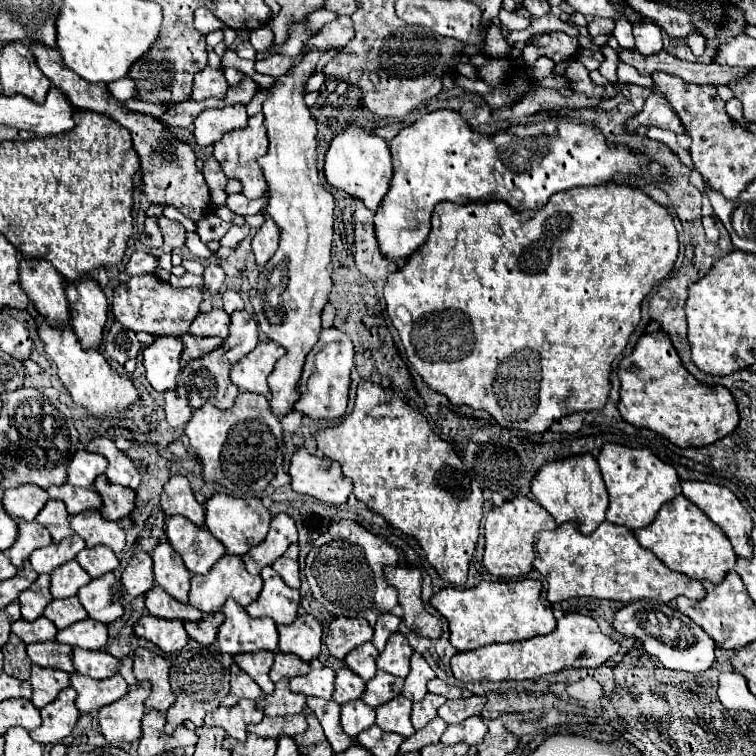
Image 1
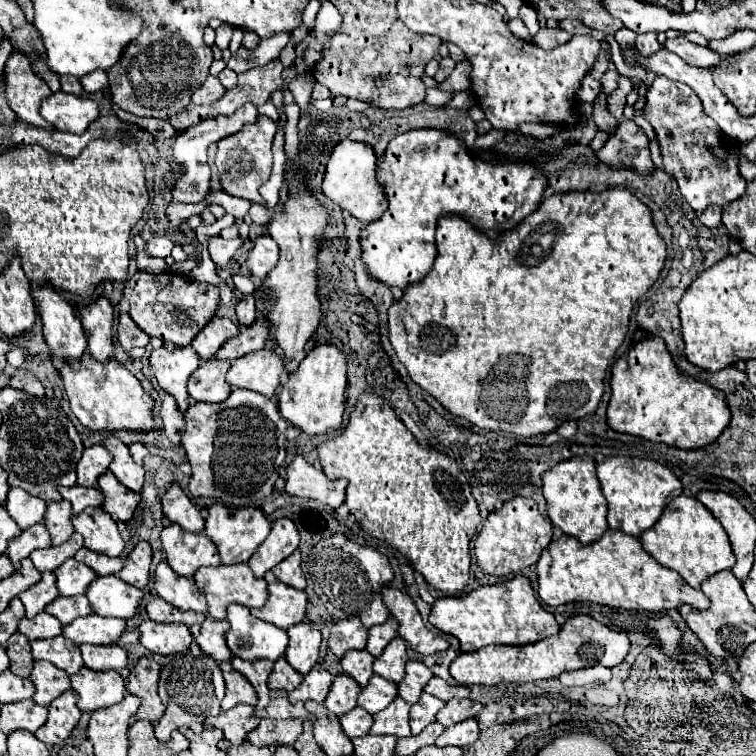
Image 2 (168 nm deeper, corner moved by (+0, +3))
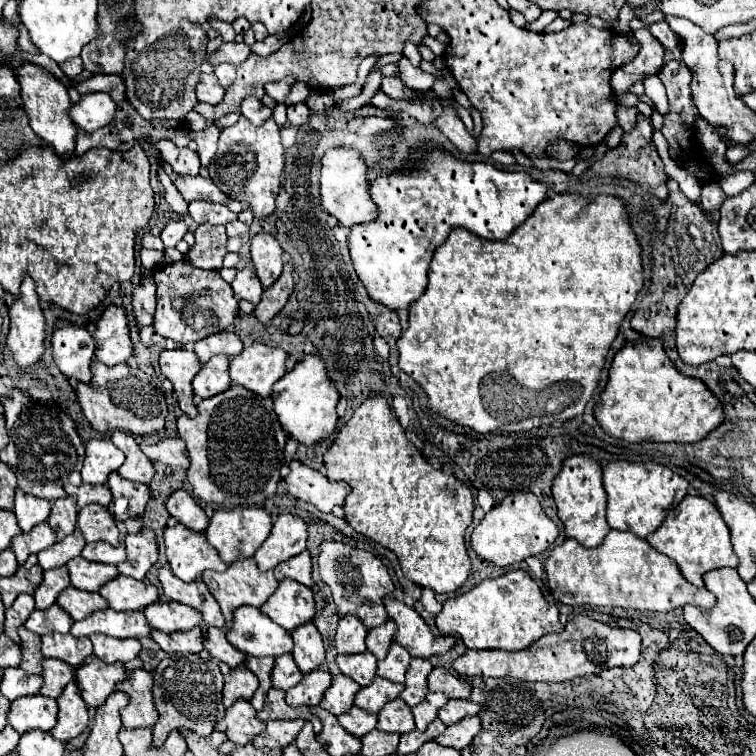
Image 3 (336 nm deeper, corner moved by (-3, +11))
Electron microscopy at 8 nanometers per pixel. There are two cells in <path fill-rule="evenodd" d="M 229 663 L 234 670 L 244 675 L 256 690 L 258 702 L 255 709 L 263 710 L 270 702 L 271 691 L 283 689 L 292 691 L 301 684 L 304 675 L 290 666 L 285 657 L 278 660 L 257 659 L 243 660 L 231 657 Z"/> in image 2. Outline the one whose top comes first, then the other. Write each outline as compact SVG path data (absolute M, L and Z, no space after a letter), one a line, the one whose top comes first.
M238 656L231 657L229 663L234 670L244 675L256 690L258 702L255 709L263 710L270 702L271 690L268 689L267 680L272 672L275 661L268 659L243 660Z
M283 656L275 660L272 672L267 680L268 689L271 691L278 689L292 691L301 684L303 678L304 675L290 666L290 663Z

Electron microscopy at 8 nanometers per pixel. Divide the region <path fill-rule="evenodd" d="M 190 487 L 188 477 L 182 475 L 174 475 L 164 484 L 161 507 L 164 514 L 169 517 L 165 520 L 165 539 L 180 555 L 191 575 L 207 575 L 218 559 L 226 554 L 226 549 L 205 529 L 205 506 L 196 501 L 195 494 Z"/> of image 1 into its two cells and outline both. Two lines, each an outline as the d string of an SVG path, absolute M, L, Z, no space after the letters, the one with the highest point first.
M172 476L164 484L161 507L167 517L180 515L197 527L202 527L205 522L205 506L196 501L190 487L187 476Z
M180 515L165 520L165 539L180 555L191 575L207 575L218 559L226 554L222 543L209 534L204 526L197 527Z

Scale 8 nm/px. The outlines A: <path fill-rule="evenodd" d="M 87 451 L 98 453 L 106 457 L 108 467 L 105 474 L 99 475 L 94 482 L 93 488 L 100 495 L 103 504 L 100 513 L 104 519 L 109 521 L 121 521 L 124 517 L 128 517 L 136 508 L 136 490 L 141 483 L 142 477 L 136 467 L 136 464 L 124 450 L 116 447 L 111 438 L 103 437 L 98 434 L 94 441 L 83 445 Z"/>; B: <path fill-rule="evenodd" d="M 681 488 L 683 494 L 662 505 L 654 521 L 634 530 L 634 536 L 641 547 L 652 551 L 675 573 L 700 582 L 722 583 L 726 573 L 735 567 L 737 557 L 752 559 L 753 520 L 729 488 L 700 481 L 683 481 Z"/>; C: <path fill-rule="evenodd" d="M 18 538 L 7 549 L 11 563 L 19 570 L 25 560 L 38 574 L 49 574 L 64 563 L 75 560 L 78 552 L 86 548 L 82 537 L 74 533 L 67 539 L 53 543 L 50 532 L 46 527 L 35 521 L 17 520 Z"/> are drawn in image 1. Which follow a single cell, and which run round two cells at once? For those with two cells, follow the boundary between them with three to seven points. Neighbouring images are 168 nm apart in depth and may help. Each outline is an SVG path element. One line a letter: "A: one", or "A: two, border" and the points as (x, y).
A: two, border (105, 474), (110, 481), (128, 486), (134, 492)
B: two, border (682, 494), (725, 534), (737, 556)
C: two, border (52, 543), (37, 548), (29, 556), (29, 559)

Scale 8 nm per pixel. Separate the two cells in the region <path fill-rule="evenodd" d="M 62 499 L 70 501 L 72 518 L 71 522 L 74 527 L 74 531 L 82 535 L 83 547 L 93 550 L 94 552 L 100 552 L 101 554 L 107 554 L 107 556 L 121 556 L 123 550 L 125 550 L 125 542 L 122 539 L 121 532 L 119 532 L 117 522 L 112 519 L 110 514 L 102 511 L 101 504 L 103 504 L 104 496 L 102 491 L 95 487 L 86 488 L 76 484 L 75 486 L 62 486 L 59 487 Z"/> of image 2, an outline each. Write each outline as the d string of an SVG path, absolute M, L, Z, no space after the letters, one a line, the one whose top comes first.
M76 484L70 487L59 487L59 491L62 499L70 501L73 515L80 514L85 508L101 507L104 500L102 491L100 491L97 486L86 488Z
M102 507L85 508L80 514L73 515L71 522L74 531L82 535L83 547L110 557L121 556L125 550L117 522L103 512Z

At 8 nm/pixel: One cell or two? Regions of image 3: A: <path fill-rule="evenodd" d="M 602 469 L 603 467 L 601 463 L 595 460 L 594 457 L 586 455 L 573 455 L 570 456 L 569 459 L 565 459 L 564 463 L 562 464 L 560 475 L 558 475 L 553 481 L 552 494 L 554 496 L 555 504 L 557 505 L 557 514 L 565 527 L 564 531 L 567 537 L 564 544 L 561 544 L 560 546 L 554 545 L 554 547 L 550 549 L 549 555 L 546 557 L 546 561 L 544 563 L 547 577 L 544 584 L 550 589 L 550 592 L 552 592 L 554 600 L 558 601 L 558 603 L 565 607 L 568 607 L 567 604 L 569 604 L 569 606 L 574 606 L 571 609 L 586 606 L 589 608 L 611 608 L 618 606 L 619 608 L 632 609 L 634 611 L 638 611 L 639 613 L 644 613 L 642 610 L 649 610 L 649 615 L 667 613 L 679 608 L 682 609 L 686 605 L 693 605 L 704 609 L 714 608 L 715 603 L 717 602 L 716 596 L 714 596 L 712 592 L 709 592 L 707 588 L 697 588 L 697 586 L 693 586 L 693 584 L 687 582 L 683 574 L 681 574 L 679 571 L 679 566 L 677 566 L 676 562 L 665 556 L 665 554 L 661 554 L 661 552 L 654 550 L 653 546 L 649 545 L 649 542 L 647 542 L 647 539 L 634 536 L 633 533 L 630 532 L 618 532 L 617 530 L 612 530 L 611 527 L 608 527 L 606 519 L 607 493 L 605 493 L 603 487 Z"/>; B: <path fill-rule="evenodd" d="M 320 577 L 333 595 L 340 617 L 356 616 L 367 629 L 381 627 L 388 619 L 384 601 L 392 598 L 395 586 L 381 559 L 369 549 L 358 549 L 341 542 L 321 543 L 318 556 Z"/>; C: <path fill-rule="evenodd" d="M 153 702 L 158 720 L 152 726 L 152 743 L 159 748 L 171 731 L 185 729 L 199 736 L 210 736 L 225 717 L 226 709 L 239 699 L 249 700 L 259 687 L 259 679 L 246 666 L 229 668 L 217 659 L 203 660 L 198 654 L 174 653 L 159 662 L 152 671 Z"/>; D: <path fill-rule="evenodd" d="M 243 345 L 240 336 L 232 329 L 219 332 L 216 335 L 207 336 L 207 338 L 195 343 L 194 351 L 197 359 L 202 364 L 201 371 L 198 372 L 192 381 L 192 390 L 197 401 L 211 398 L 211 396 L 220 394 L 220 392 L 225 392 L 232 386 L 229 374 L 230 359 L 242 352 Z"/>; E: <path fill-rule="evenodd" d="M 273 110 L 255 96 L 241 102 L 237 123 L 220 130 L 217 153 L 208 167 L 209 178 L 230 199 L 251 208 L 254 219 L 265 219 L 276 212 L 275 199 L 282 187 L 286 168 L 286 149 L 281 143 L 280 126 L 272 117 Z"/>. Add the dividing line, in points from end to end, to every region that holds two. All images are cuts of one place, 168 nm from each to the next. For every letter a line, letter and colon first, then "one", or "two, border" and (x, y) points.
A: two, border (611, 530), (604, 536), (603, 541), (595, 547), (586, 547), (575, 539), (567, 539)
B: one
C: two, border (220, 663), (219, 671), (223, 679), (221, 702), (226, 708)
D: two, border (230, 358), (224, 354), (217, 354), (213, 355), (202, 365)
E: two, border (239, 115), (242, 114), (257, 125), (264, 123), (272, 117)

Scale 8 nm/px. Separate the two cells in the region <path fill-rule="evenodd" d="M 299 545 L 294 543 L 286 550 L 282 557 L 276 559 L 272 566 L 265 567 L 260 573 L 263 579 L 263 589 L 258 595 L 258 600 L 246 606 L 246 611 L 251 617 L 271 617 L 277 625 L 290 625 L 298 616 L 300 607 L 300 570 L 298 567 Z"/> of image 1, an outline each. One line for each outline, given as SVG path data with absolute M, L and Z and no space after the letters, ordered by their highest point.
M294 543L286 550L282 557L272 563L272 569L278 573L279 577L291 589L300 589L300 570L298 567L299 545Z
M272 566L262 569L260 577L263 579L262 592L258 600L246 606L246 611L251 617L271 617L277 625L290 625L298 616L300 591L288 587Z

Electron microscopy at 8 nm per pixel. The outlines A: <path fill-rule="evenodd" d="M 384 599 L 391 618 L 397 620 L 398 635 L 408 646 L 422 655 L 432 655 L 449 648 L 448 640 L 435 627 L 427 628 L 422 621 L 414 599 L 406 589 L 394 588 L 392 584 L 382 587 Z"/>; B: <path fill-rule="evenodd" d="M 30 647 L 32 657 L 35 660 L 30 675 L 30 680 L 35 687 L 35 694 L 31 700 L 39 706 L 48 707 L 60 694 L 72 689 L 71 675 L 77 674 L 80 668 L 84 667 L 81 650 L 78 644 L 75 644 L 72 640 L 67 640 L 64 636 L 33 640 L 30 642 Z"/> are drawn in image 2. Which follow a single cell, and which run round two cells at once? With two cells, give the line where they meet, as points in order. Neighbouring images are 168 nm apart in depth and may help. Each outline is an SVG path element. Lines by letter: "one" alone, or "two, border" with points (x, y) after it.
A: one
B: two, border (35, 661), (50, 661), (70, 675)

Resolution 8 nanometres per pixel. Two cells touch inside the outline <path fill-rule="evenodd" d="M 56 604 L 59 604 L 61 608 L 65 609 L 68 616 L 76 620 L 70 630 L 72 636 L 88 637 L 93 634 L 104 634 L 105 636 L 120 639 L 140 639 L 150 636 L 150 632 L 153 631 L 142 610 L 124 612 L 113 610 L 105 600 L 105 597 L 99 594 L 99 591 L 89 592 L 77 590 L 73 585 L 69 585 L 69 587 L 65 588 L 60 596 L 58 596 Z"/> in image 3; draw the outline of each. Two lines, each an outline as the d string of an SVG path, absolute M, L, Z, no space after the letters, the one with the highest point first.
M69 585L61 592L56 604L64 608L68 616L76 621L83 620L94 612L110 608L109 603L99 594L99 591L77 590L73 585Z
M107 608L94 612L83 620L75 621L70 634L76 637L104 634L120 639L140 639L150 636L152 631L142 610L121 612Z

